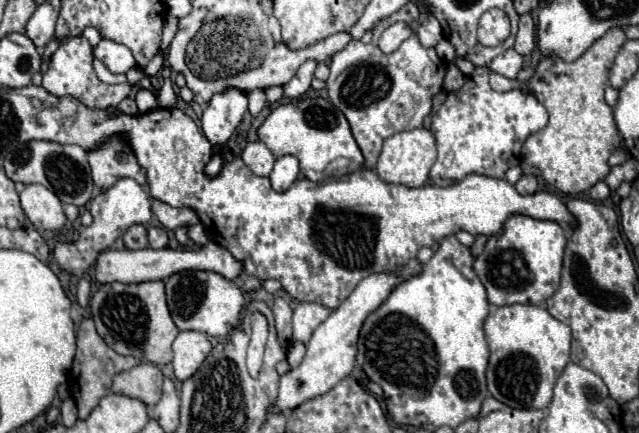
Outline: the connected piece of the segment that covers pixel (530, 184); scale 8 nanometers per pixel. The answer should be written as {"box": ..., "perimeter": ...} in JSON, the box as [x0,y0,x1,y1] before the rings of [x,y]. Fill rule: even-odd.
{"box":[516,176,538,194],"perimeter":[[[522,176],[518,182],[516,182],[516,190],[520,192],[520,194],[534,194],[536,190],[538,190],[538,182],[536,182],[536,178],[534,176]]]}

